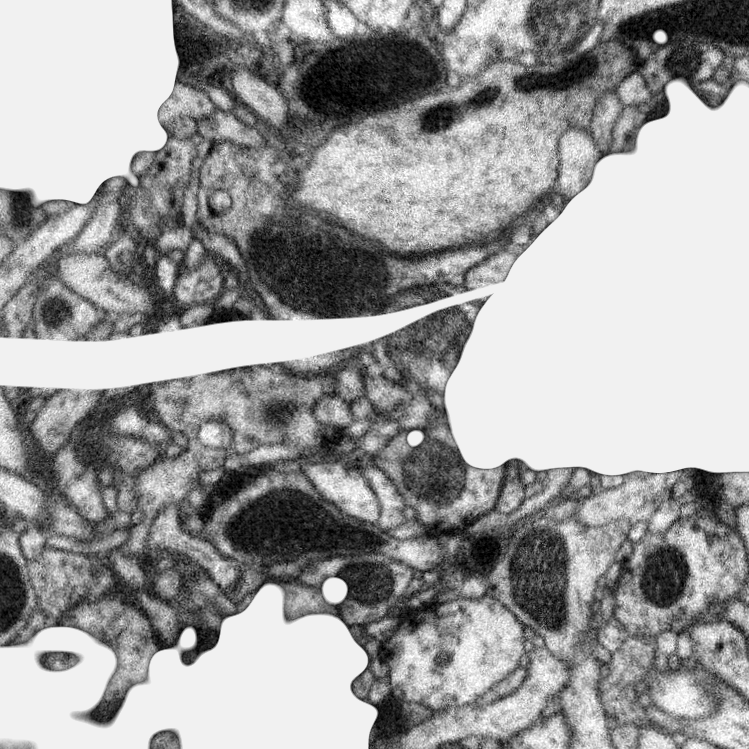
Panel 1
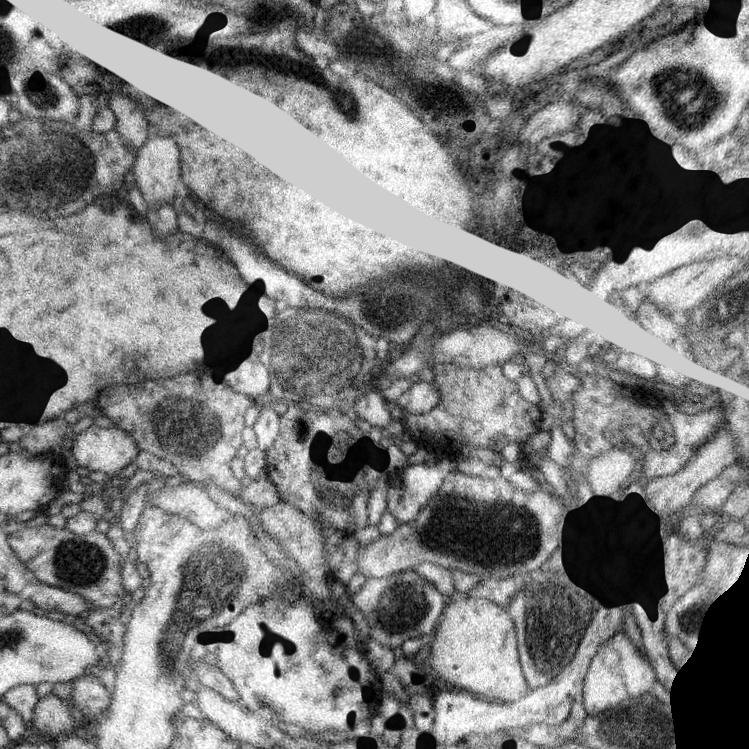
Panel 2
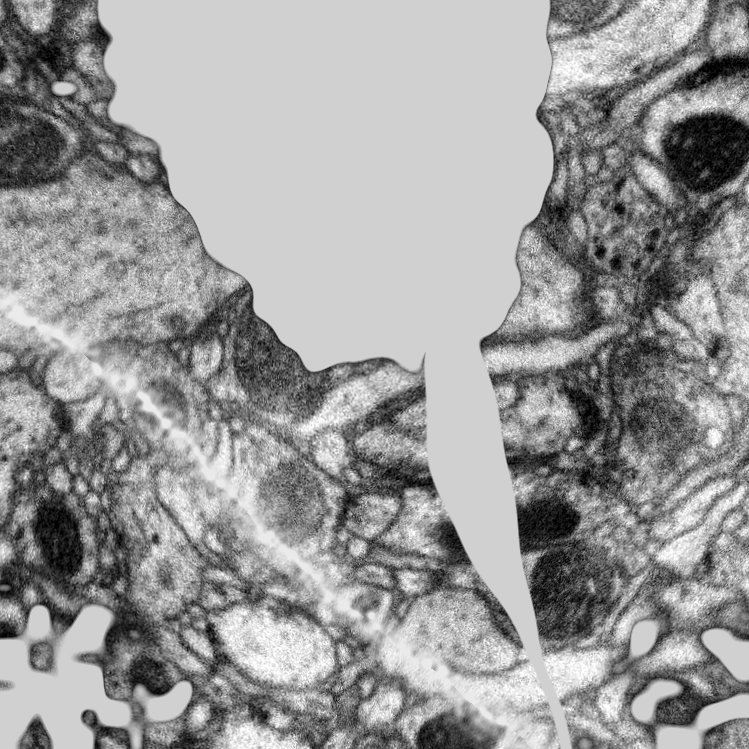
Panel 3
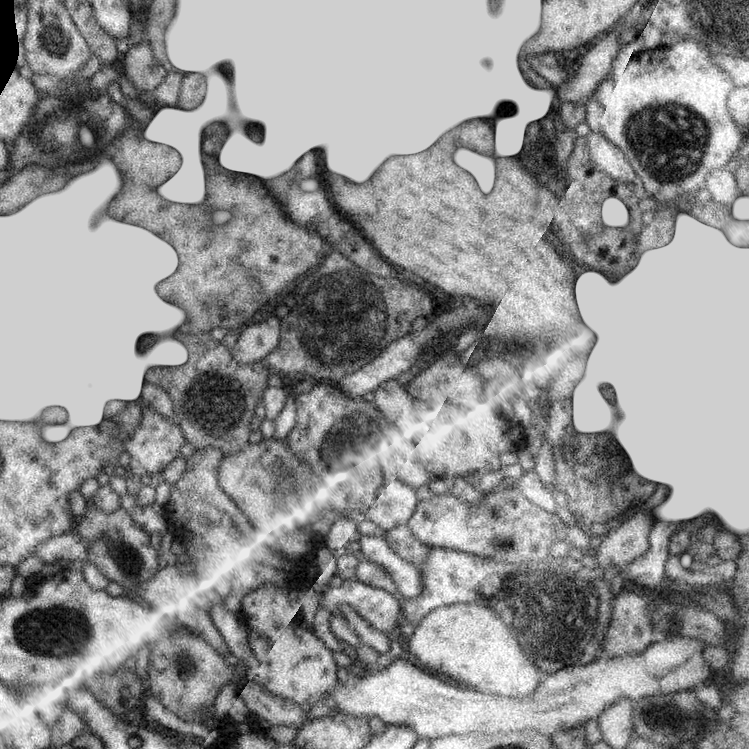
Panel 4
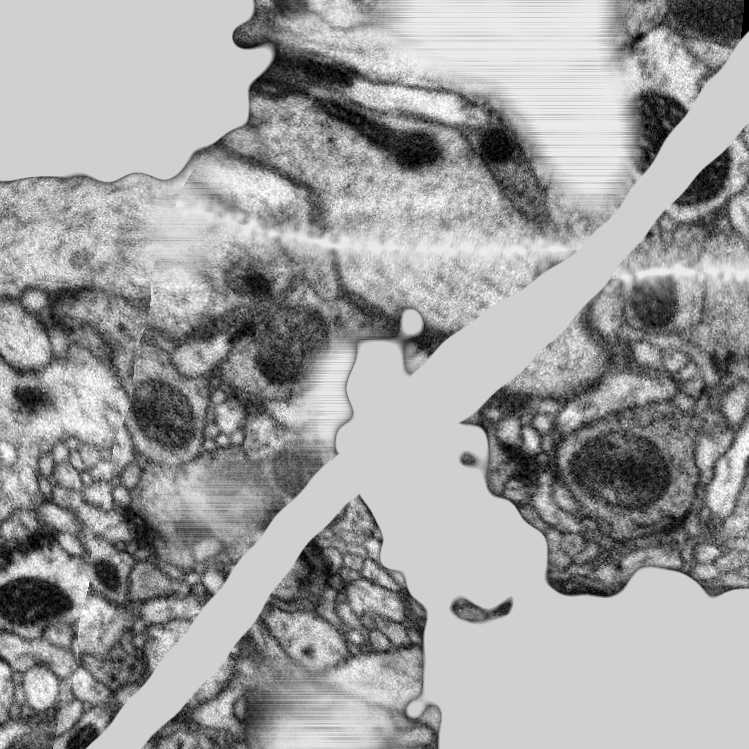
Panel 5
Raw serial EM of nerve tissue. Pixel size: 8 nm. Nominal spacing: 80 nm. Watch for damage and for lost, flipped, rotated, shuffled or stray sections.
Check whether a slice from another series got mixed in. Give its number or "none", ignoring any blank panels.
none

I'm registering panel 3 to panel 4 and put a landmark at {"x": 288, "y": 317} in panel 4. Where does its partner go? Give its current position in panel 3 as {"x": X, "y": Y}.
{"x": 230, "y": 336}

